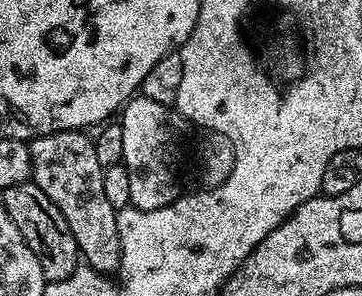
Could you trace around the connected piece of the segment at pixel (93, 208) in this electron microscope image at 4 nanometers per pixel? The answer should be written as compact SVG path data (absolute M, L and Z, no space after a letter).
M56 130L54 134L30 139L29 174L33 182L35 178L34 189L45 192L61 212L65 224L69 224L69 232L73 232L73 240L77 240L82 261L90 269L99 271L102 266L111 266L111 262L115 262L117 211L109 200L105 200L105 167L97 164L95 143L85 135L83 130Z

